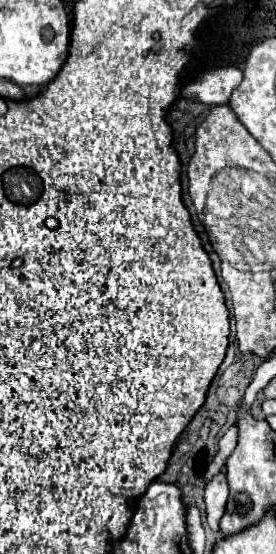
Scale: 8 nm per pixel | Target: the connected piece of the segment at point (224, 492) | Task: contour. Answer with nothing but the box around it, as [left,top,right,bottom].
[204,472,228,532]

